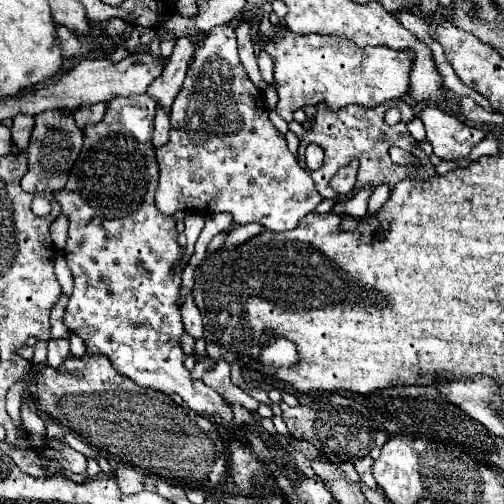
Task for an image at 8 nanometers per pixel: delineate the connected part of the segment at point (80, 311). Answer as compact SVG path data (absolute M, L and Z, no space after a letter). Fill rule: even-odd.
M133 95L129 99L113 99L107 103L107 113L101 123L87 125L83 131L83 149L73 165L67 185L57 191L55 199L69 217L69 235L65 245L65 259L75 279L73 295L65 309L65 325L79 335L87 345L87 355L105 355L113 367L133 379L139 387L177 393L197 413L221 415L223 425L231 427L233 413L229 405L211 387L193 387L189 371L183 365L185 353L181 349L181 313L177 309L177 295L181 285L181 269L171 273L171 267L181 259L177 245L177 229L173 217L163 215L155 205L155 189L159 169L151 147L155 103L149 95Z

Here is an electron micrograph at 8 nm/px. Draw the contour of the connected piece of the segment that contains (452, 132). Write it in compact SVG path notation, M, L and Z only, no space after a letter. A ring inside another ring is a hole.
M429 105L421 109L419 119L425 125L425 135L433 147L433 153L441 159L465 159L471 147L485 139L483 131L465 125L439 107Z

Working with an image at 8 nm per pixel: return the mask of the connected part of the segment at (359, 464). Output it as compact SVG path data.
M369 455L355 461L357 473L361 475L361 479L363 479L369 487L377 487L377 485L375 485L375 479L373 479L373 475L371 475L371 465L373 465L373 463L374 460Z

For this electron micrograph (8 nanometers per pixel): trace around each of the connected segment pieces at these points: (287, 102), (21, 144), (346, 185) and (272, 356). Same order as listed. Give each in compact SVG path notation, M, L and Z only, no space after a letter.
M287 31L285 37L271 37L265 41L265 51L275 59L275 87L279 93L277 113L291 123L293 113L305 105L319 105L327 103L329 109L337 111L345 105L363 105L363 107L377 107L385 101L399 99L407 95L409 87L409 67L413 63L413 55L409 51L393 51L387 47L357 47L353 41L327 37L327 35L297 35Z
M19 115L17 119L13 119L13 127L11 127L13 153L23 153L27 149L29 137L31 137L31 131L33 131L33 123L35 123L35 119L27 117L27 115Z
M355 161L353 165L349 165L349 167L339 169L339 173L331 179L331 189L333 189L337 195L347 195L347 193L353 189L355 173L357 173L357 161Z
M273 339L273 343L269 343L269 347L263 347L261 363L275 365L275 367L281 367L281 365L289 367L289 365L297 363L297 351L295 351L293 343L285 341L285 339Z

